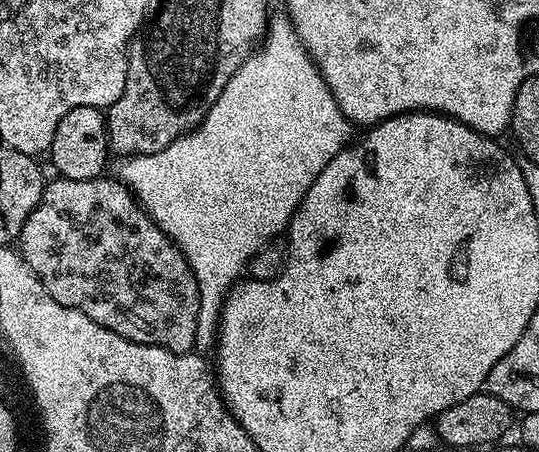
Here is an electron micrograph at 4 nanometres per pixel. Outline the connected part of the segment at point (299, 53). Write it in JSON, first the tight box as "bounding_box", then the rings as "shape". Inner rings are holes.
{"bounding_box":[115,16,351,351],"shape":[[[274,16],[268,22],[265,36],[260,42],[259,48],[241,64],[239,71],[235,71],[235,75],[231,75],[227,87],[223,87],[219,99],[215,99],[215,103],[195,129],[192,129],[190,133],[184,133],[179,139],[175,139],[175,143],[171,143],[163,151],[138,153],[132,157],[124,158],[120,162],[122,165],[115,170],[119,180],[133,192],[133,196],[149,212],[149,218],[181,248],[181,253],[187,259],[187,263],[195,275],[201,296],[201,310],[197,320],[196,348],[201,351],[214,348],[215,334],[221,320],[221,304],[224,303],[230,289],[242,280],[249,261],[266,245],[277,239],[280,233],[282,236],[288,230],[289,221],[295,215],[303,195],[307,195],[307,187],[311,187],[311,183],[315,183],[319,171],[323,171],[323,167],[327,167],[327,163],[331,163],[331,159],[335,159],[335,155],[339,155],[339,151],[346,148],[351,141],[351,136],[349,137],[351,122],[343,115],[339,103],[335,103],[335,95],[331,95],[323,75],[317,70],[315,62],[309,58],[309,52],[303,47],[303,43],[297,32],[294,31],[288,16],[280,16]]]}

